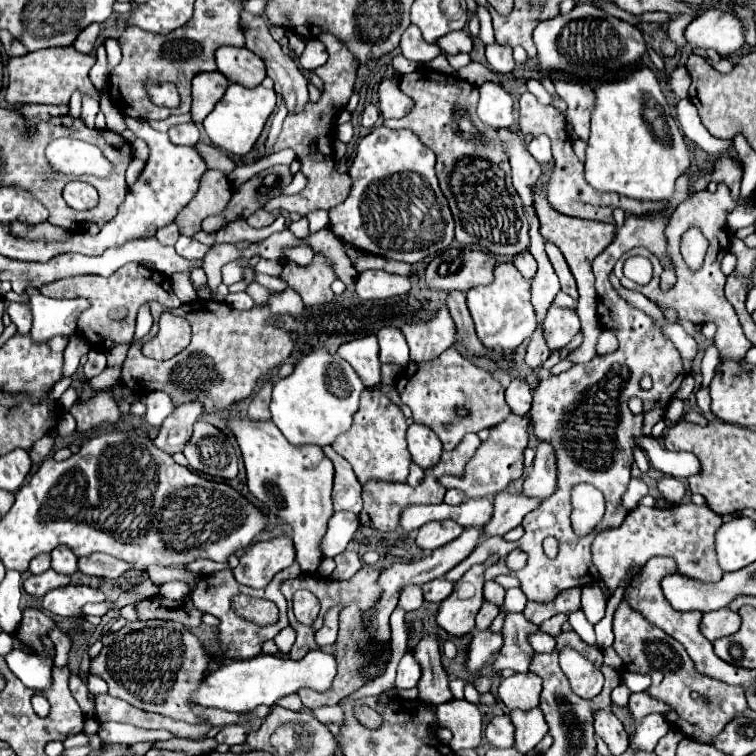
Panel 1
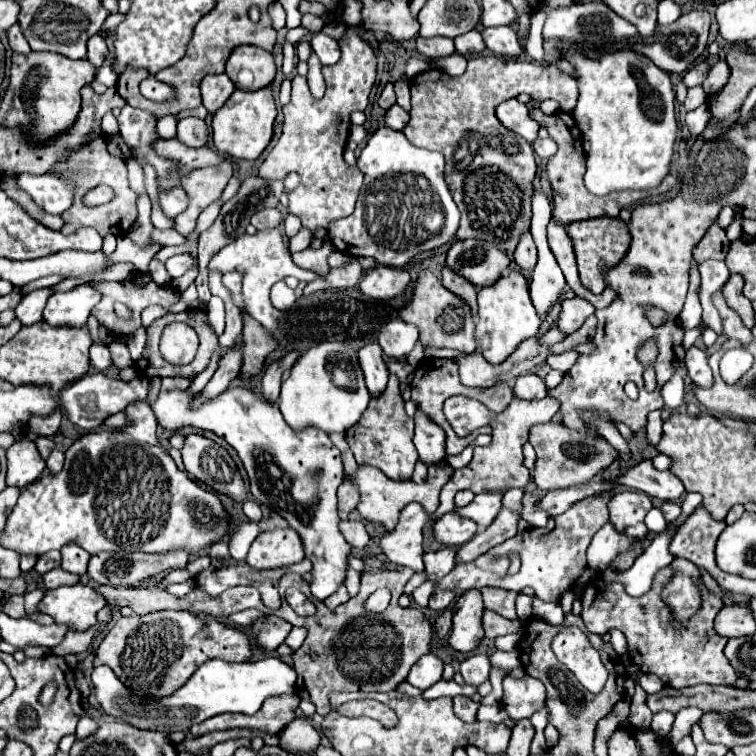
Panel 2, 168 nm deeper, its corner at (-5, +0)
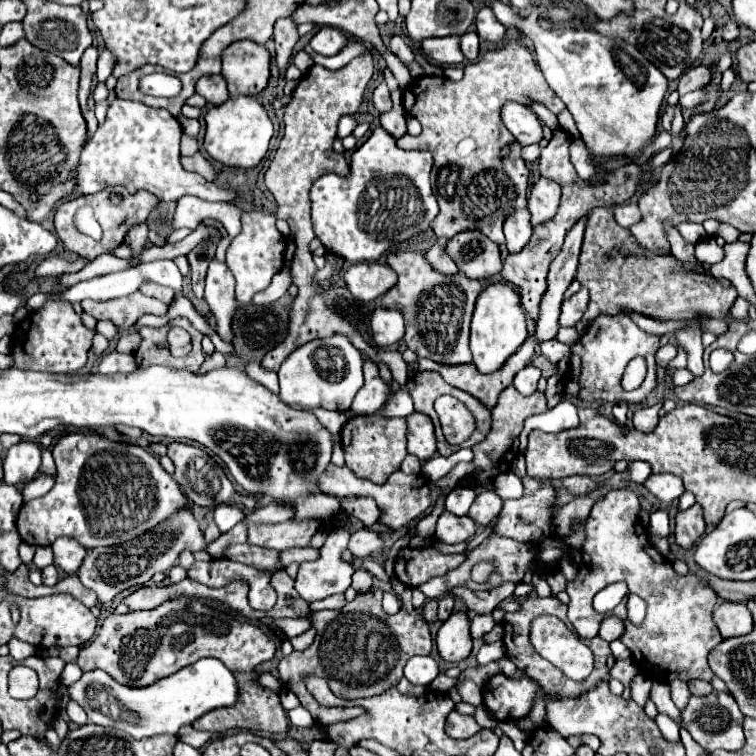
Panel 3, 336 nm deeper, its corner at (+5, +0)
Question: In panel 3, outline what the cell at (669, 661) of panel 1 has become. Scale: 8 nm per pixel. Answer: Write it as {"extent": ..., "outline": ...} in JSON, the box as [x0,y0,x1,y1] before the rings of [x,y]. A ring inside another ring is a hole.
{"extent":[567,489,721,683],"outline":[[[629,489],[609,491],[593,505],[587,519],[587,539],[581,547],[583,561],[579,577],[567,585],[567,593],[571,597],[569,621],[581,639],[593,639],[599,633],[601,621],[615,615],[625,623],[621,641],[631,650],[633,661],[641,673],[663,683],[671,683],[673,679],[681,679],[685,683],[697,679],[711,681],[713,671],[709,669],[707,655],[721,643],[721,633],[711,619],[719,597],[695,573],[675,573],[671,561],[659,555],[649,543],[647,531],[639,521],[639,511],[639,497]],[[615,581],[627,583],[629,593],[637,593],[645,599],[647,617],[639,627],[627,621],[627,597],[623,597],[623,601],[605,615],[593,609],[595,593]]]}

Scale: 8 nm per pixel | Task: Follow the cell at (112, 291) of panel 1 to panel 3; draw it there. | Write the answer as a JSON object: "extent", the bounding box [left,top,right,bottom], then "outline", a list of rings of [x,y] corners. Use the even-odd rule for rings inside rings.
{"extent":[81,291,167,331],"outline":[[[141,291],[127,295],[127,297],[121,297],[121,299],[111,299],[105,303],[83,301],[81,307],[85,313],[93,315],[95,319],[107,319],[107,321],[115,323],[115,327],[119,331],[129,331],[141,315],[147,315],[147,313],[167,315],[165,303],[151,299],[151,297],[145,297]]]}

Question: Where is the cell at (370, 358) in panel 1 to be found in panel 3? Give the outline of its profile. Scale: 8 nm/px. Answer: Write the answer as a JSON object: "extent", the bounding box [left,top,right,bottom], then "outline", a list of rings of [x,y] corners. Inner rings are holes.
{"extent":[351,361,389,415],"outline":[[[365,361],[363,365],[363,373],[365,373],[365,383],[363,389],[355,395],[351,411],[357,415],[367,415],[367,413],[375,413],[383,407],[387,395],[389,395],[389,387],[387,383],[379,377],[377,365],[371,361]]]}

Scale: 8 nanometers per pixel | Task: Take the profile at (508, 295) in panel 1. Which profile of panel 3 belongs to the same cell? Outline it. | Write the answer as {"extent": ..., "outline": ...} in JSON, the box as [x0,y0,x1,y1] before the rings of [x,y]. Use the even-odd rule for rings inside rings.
{"extent":[471,281,527,373],"outline":[[[505,281],[489,283],[477,297],[473,319],[471,319],[471,353],[473,363],[481,373],[497,371],[511,353],[519,349],[519,345],[527,339],[527,321],[525,311],[519,299],[519,293]]]}

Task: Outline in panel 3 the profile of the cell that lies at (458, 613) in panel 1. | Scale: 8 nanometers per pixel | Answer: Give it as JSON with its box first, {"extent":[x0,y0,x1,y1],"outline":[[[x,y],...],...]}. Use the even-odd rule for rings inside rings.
{"extent":[437,611,471,661],"outline":[[[455,611],[437,631],[437,649],[445,661],[461,661],[471,653],[469,617],[465,611]]]}

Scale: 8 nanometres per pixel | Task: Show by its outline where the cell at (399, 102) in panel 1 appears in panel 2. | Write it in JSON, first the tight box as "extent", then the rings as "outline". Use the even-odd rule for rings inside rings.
{"extent":[385,105,409,131],"outline":[[[393,105],[387,115],[385,115],[385,125],[389,129],[395,129],[395,131],[401,131],[405,125],[409,123],[409,113],[403,111],[399,105]]]}

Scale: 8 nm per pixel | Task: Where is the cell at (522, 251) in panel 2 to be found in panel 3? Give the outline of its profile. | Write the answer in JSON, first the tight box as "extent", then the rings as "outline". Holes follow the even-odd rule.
{"extent":[505,211,531,255],"outline":[[[517,211],[513,215],[507,217],[505,225],[505,237],[507,237],[507,251],[513,255],[513,253],[519,253],[527,243],[529,243],[529,237],[531,237],[531,223],[529,223],[529,211]]]}

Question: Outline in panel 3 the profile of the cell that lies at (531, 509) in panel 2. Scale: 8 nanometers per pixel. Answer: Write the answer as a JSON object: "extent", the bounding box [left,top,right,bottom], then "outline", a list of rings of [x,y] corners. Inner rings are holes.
{"extent":[493,471,525,499],"outline":[[[507,471],[505,475],[499,475],[497,479],[493,480],[493,490],[503,499],[521,499],[525,493],[521,479],[511,471]]]}

